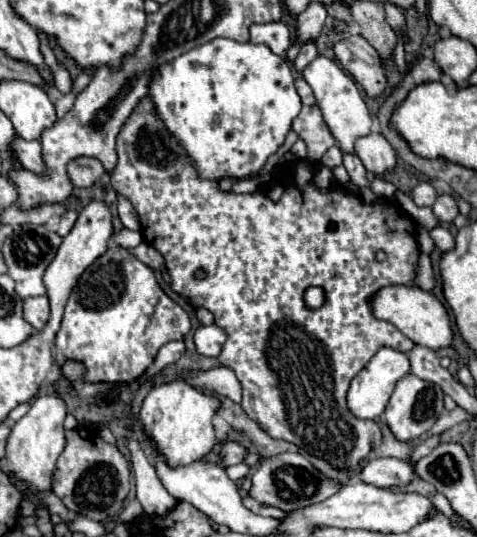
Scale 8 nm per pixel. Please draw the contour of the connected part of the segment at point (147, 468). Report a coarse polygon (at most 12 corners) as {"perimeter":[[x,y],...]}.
{"perimeter":[[137,439],[125,441],[147,515],[175,507]]}

